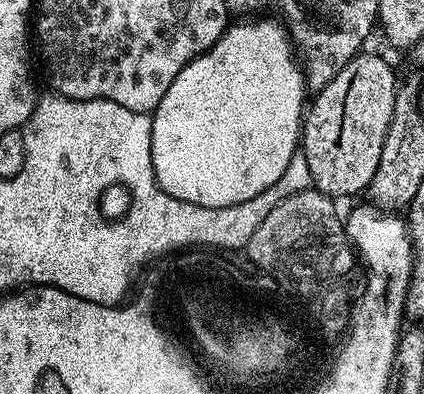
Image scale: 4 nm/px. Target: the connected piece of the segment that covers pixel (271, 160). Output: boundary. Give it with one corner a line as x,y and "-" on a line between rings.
260,20
257,24
235,24
224,29
216,45
196,57
195,60
191,60
180,71
178,78
174,78
174,82
170,82
170,90
166,90
162,102
151,115
152,164
156,167
156,180
159,182
160,188
166,190
166,194
170,194
174,198
207,208
229,208
235,204
246,202
250,198
262,194
262,190
274,186
274,182
278,182
278,178
282,178
282,174
290,166
292,157
297,155
302,144
302,121
306,115
306,100
304,104
306,76
301,65
299,68
295,58
292,57
294,44
285,25
283,23
275,24
272,20

